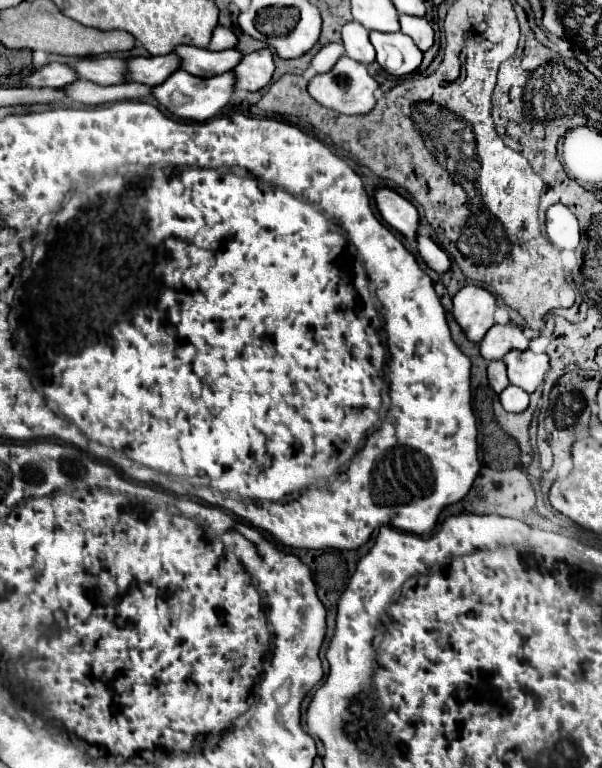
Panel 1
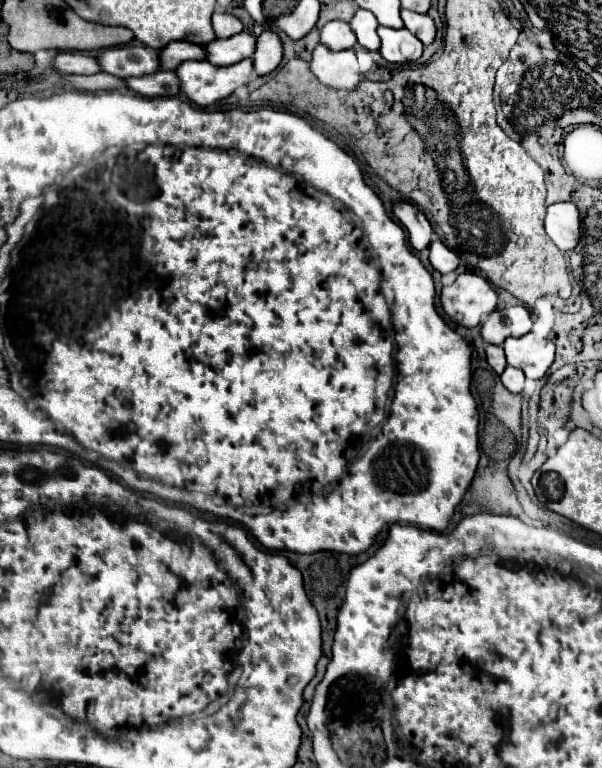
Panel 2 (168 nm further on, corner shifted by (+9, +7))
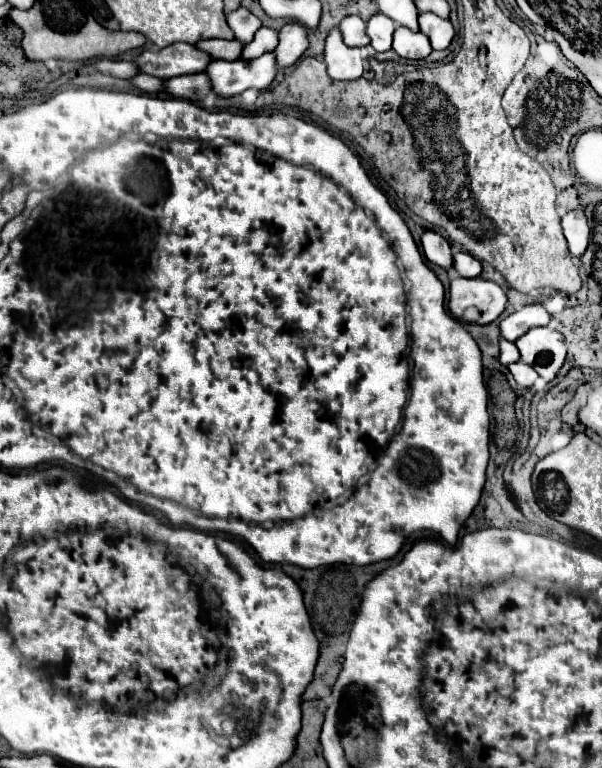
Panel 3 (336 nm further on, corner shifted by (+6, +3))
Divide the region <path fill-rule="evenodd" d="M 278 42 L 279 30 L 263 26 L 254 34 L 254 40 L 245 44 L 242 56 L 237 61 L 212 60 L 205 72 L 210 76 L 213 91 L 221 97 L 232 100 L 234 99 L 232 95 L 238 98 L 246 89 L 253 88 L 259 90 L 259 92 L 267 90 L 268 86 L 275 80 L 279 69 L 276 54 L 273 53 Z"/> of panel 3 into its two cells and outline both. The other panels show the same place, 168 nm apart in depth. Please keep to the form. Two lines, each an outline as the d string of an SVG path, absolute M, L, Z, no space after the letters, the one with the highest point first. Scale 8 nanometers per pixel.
M263 26L254 34L254 40L245 44L241 59L257 59L265 53L274 52L279 42L279 30Z
M270 51L257 59L212 60L205 72L210 76L213 91L232 100L232 95L238 98L246 89L267 90L278 69L276 54Z

